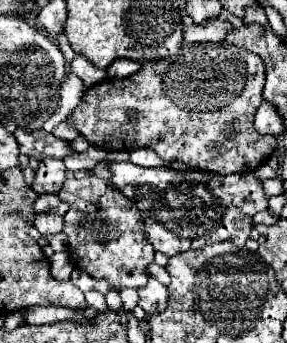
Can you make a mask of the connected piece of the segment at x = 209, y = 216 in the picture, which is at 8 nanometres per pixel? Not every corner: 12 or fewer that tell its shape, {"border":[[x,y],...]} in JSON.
{"border":[[112,163],[168,257],[244,247],[268,209],[252,173]]}

